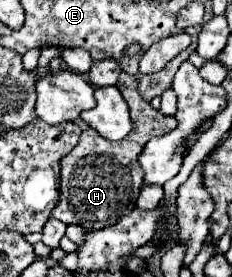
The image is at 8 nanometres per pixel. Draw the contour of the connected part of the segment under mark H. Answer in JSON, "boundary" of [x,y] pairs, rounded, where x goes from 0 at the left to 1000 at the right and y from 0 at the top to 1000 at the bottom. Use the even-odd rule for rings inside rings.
{"boundary":[[[522,260],[504,318],[556,375],[573,469],[513,513],[444,505],[401,462],[366,462],[349,477],[341,520],[315,534],[315,549],[297,549],[289,570],[272,570],[263,722],[220,773],[272,809],[332,809],[366,830],[427,830],[496,809],[513,780],[565,765],[616,671],[616,606],[591,578],[608,542],[659,491],[703,491],[754,469],[754,426],[703,419],[685,397],[651,390],[651,375],[599,347],[582,274]]]}

